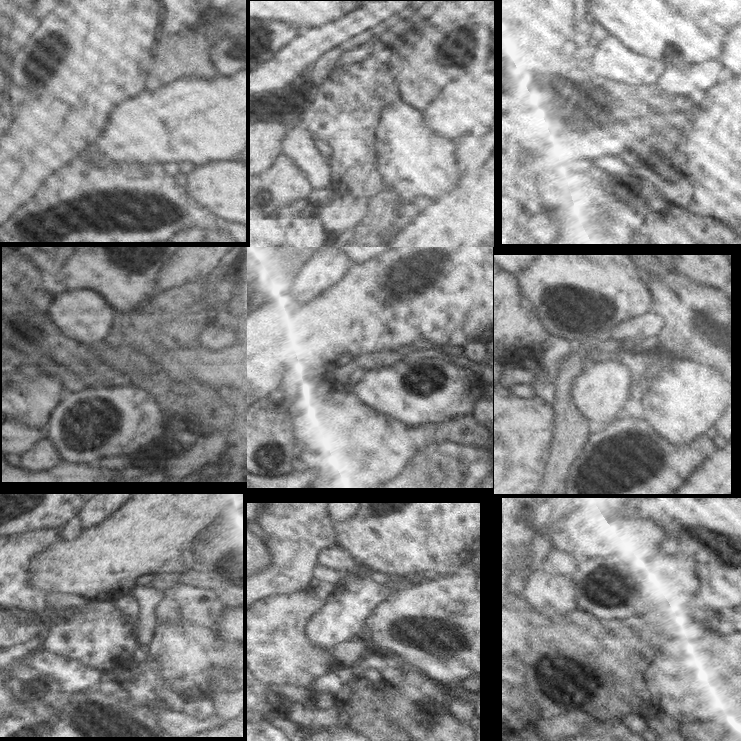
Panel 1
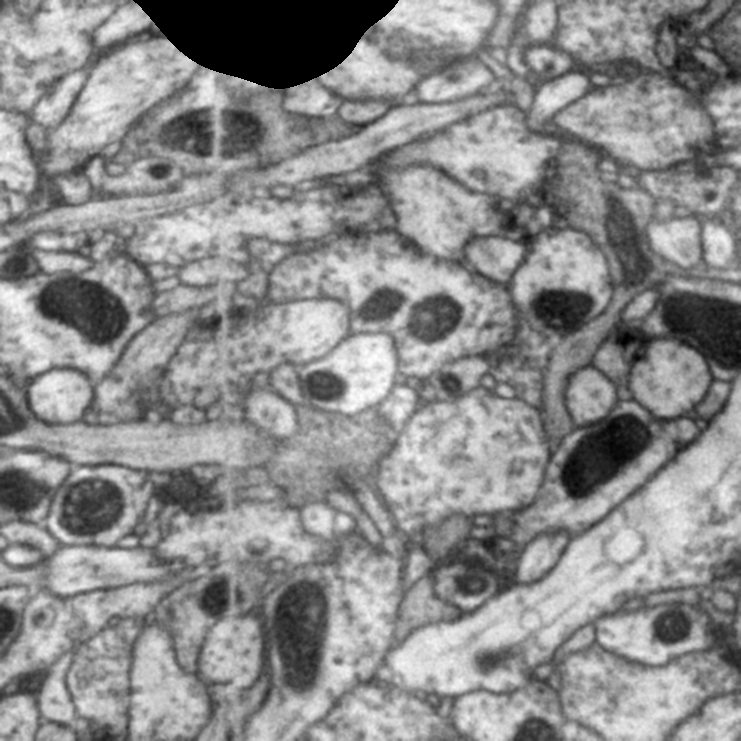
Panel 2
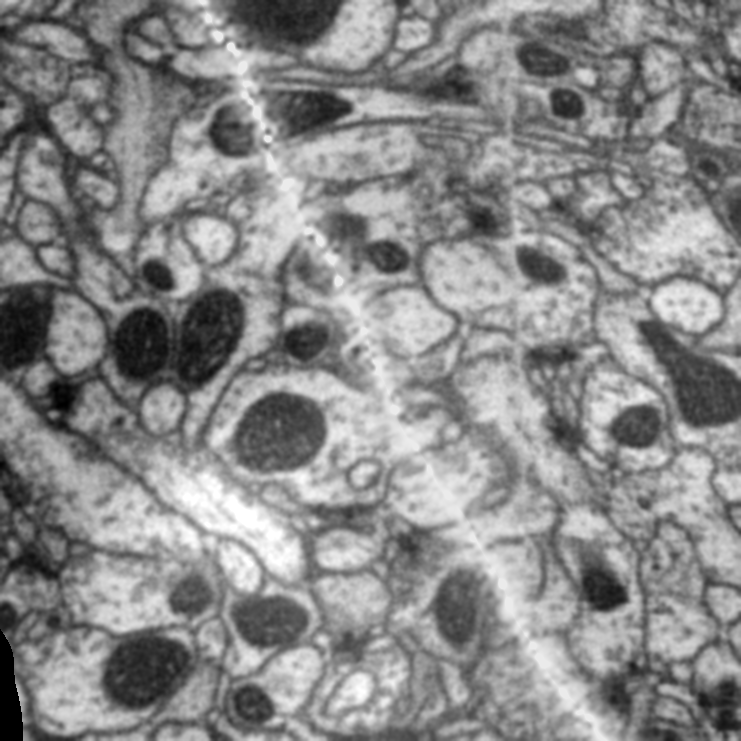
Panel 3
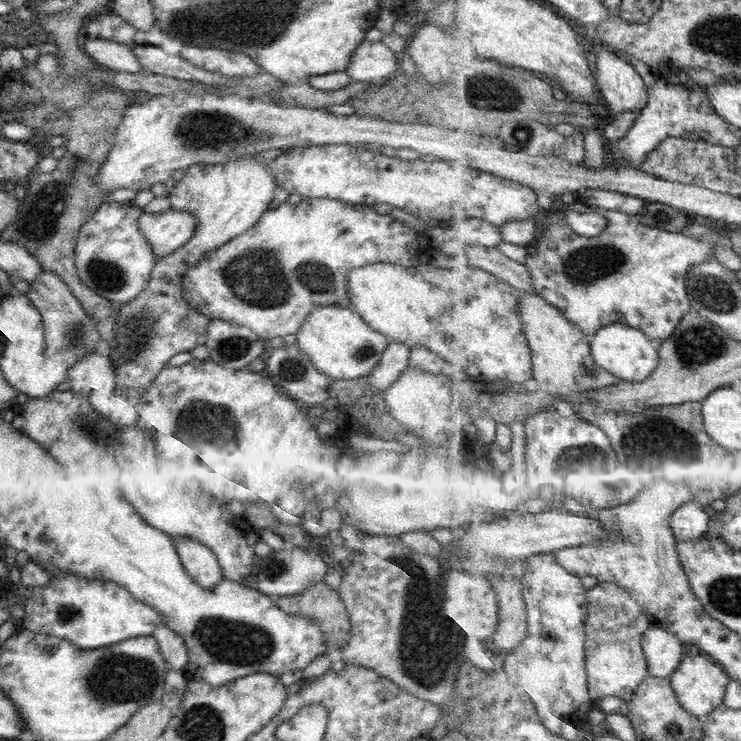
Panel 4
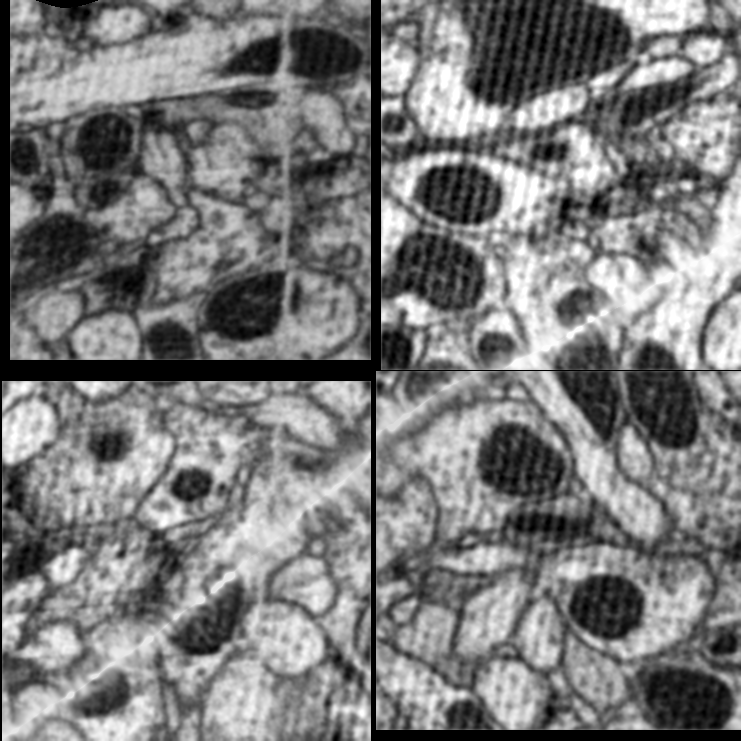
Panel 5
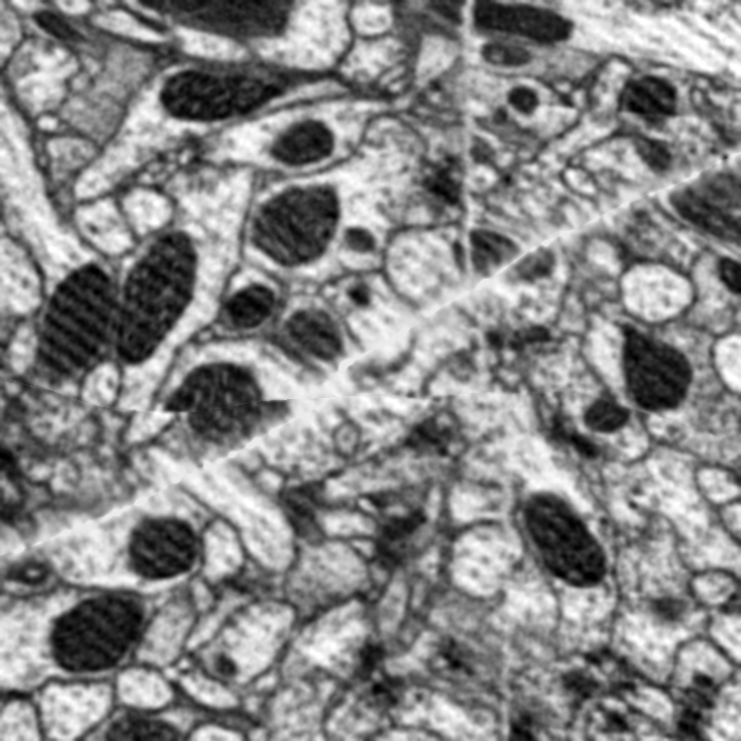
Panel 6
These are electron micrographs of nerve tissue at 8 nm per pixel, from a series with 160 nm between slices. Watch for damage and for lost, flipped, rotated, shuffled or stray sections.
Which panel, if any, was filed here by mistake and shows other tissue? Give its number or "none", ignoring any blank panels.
none

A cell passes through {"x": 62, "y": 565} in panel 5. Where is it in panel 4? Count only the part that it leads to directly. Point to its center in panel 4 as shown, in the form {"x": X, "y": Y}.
{"x": 691, "y": 523}

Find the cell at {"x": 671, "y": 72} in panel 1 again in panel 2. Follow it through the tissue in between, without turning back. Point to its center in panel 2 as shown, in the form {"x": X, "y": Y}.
{"x": 360, "y": 113}

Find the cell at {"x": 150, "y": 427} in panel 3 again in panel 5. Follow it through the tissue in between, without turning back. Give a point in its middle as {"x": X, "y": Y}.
{"x": 635, "y": 458}

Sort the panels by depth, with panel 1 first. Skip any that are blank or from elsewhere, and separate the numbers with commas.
1, 2, 4, 3, 6, 5

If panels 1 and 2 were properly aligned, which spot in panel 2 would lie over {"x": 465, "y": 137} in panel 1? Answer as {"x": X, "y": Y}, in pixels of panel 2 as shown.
{"x": 224, "y": 689}

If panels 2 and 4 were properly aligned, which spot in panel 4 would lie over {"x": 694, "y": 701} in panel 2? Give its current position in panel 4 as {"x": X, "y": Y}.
{"x": 40, "y": 689}

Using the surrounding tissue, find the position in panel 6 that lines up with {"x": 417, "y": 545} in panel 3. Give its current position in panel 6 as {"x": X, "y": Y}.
{"x": 390, "y": 511}

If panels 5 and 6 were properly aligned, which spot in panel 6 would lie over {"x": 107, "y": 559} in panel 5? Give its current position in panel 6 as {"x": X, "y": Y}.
{"x": 676, "y": 491}

